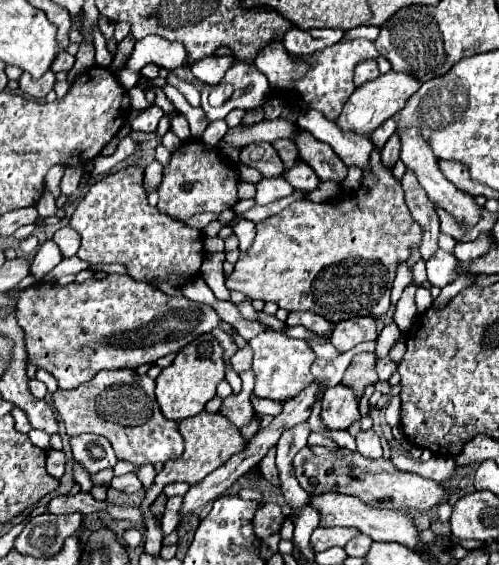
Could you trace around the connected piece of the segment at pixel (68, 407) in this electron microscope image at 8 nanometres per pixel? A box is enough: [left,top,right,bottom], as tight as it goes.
[53,370,183,464]

